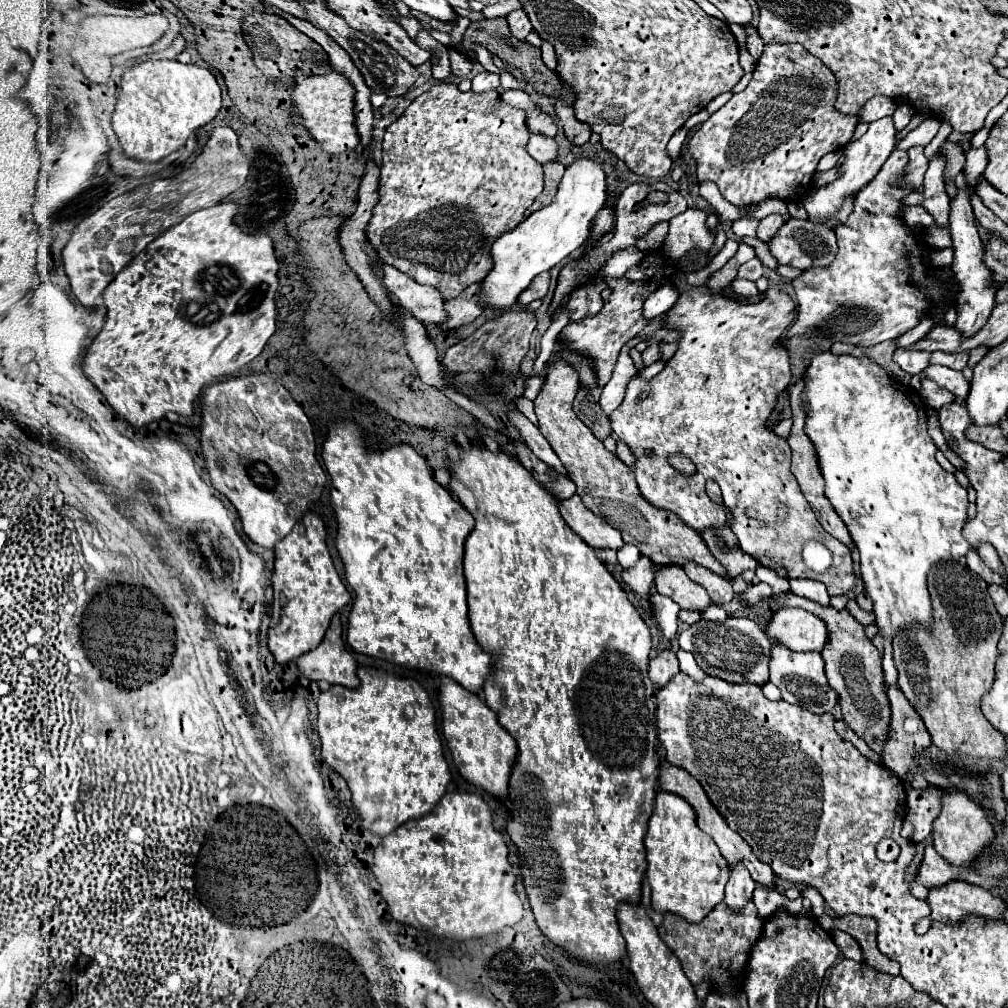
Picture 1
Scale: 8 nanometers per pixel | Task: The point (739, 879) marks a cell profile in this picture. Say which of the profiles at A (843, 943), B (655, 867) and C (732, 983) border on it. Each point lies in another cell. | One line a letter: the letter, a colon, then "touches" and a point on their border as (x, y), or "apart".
A: apart
B: touches (726, 885)
C: touches (735, 912)

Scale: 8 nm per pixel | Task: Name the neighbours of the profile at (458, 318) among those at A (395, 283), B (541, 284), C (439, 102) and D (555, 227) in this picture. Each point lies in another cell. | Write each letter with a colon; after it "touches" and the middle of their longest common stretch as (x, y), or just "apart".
A: touches (446, 312)
B: apart
C: touches (464, 289)
D: touches (480, 295)

